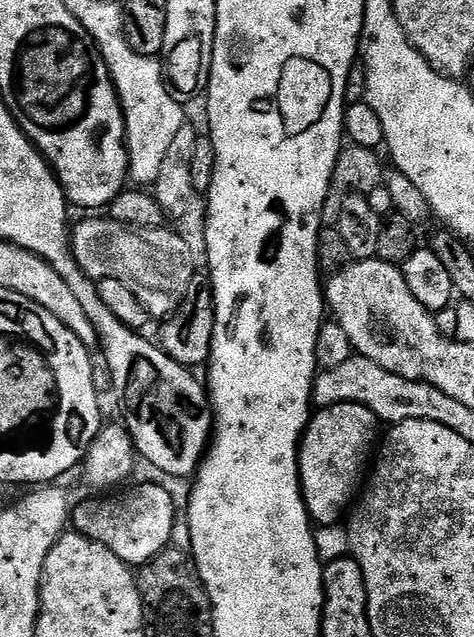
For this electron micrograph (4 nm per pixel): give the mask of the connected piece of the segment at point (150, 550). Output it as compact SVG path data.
M140 485L137 489L132 489L129 493L124 493L120 501L116 495L108 495L105 501L84 501L80 506L73 508L70 513L70 521L75 532L83 533L92 541L96 541L102 547L114 551L118 559L122 559L129 567L143 567L150 561L155 561L157 557L165 552L168 540L172 537L172 532L176 529L176 501L160 485Z

